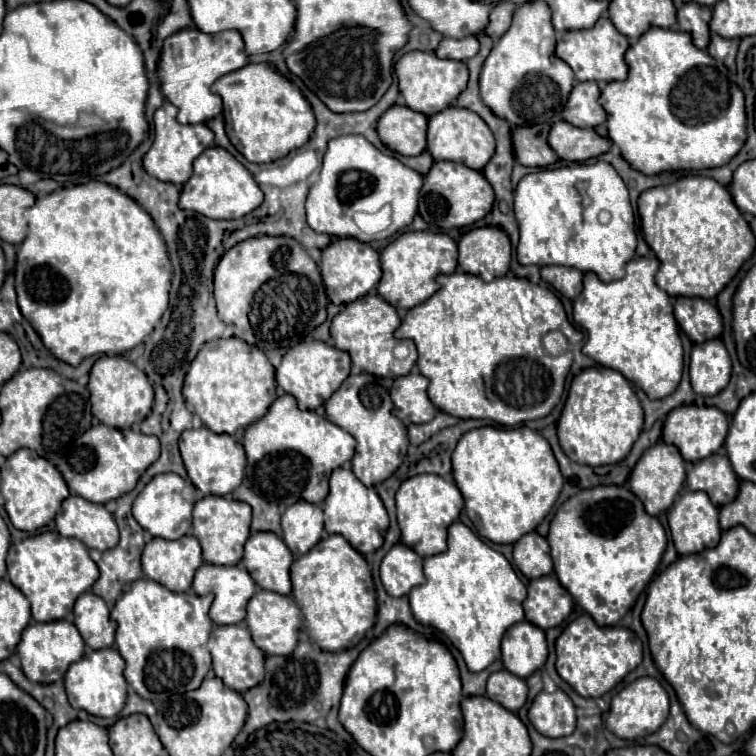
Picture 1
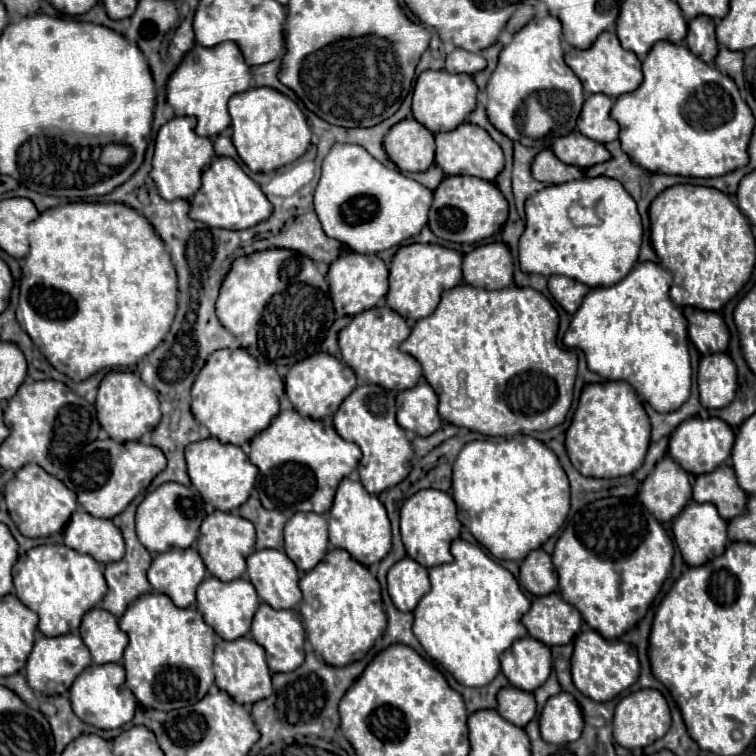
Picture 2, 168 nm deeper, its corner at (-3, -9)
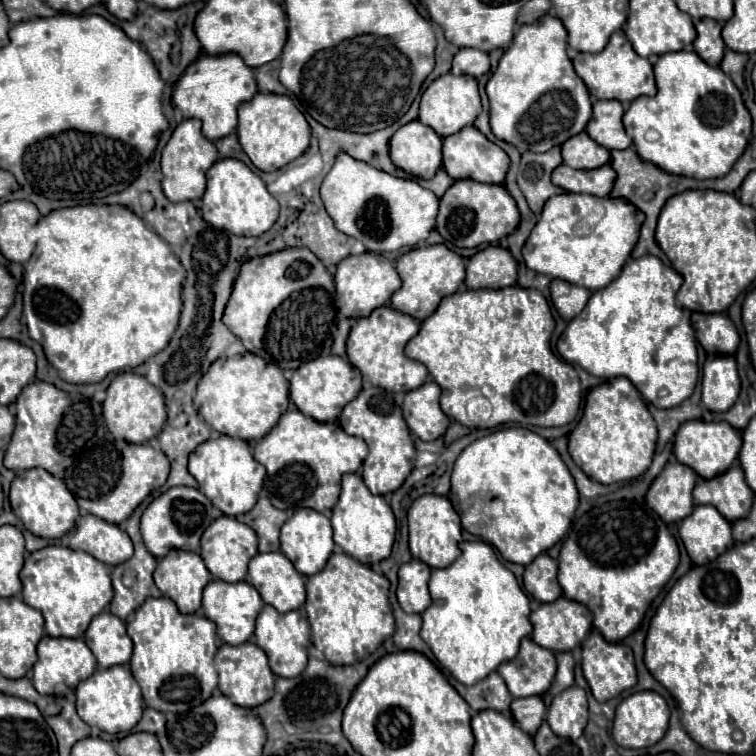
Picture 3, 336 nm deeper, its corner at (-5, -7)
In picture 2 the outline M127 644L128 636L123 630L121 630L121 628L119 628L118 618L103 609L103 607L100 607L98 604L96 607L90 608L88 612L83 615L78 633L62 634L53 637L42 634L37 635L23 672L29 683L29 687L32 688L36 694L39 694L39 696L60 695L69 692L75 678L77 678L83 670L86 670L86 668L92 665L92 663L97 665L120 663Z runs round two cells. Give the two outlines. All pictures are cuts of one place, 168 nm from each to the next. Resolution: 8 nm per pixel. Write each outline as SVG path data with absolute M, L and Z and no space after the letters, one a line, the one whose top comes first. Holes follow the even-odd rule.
M99 604L83 615L78 633L91 653L92 663L99 665L122 661L128 636L119 628L118 618Z
M79 633L58 636L37 635L23 669L29 687L39 696L60 695L70 691L75 678L92 665L92 656Z

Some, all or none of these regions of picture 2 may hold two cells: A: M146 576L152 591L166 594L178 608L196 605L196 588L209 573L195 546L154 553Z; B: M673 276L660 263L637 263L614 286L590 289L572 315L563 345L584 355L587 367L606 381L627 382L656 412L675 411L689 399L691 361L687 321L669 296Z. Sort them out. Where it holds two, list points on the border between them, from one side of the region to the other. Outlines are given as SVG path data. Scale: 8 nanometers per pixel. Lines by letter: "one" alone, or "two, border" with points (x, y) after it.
A: one
B: one

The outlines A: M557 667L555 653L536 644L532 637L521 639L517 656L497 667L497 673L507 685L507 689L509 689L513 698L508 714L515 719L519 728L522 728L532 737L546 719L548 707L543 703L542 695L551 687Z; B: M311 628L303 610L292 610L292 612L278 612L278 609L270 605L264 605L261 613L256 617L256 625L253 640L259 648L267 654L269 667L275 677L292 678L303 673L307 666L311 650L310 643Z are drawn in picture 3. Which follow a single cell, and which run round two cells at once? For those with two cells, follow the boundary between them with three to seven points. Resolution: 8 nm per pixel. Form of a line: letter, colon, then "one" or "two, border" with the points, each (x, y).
A: two, border (541, 697), (539, 695), (526, 695), (513, 699)
B: one

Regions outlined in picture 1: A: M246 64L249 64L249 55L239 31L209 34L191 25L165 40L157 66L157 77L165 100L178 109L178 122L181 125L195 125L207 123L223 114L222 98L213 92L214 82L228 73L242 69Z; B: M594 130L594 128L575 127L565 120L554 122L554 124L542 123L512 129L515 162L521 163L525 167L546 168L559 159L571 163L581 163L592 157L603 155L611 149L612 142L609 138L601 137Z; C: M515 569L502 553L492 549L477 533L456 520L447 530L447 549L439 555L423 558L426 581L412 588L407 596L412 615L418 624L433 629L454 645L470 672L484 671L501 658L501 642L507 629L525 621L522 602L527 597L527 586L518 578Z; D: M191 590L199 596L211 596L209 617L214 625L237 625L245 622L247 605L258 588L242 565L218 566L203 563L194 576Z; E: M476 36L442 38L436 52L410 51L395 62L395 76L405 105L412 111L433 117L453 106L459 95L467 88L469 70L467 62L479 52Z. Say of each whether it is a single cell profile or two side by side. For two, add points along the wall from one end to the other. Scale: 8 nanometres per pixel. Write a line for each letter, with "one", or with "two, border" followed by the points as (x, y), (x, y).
A: one
B: two, border (551, 124), (546, 140), (559, 158)
C: one
D: one
E: two, border (435, 52), (442, 59), (449, 58), (466, 62)

